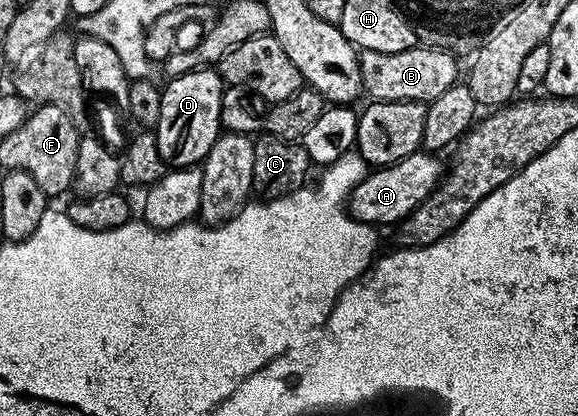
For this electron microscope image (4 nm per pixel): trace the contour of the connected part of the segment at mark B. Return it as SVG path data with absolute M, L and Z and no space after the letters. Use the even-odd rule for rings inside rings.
M416 44L412 50L405 52L369 52L359 54L359 71L363 89L374 101L413 100L414 102L432 102L445 88L456 85L461 78L456 55L445 50L436 50L422 44Z

